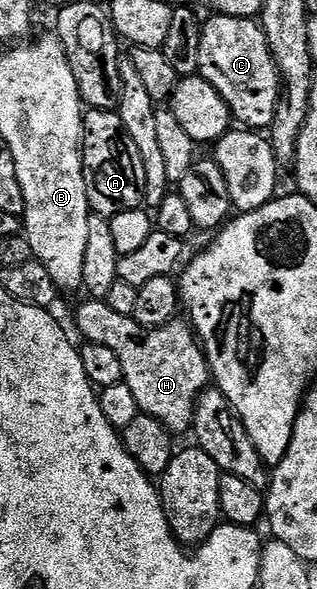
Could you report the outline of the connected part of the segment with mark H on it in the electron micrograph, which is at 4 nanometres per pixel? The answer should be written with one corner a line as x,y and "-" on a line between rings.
85,300
77,310
77,330
85,342
103,344
111,348
115,356
119,356
119,364
123,364
124,381
131,388
143,414
157,418
174,436
188,435
192,431
195,403
210,385
211,373
205,351
188,321
174,320
166,326
160,326
158,330
149,330
146,326
139,325
133,317
119,316
119,312
111,312
111,308
103,300

